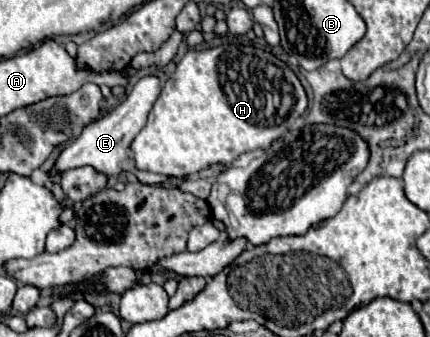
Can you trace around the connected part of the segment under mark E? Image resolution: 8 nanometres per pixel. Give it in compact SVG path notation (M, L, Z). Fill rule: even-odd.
M156 75L142 77L132 87L126 101L122 101L108 115L104 115L98 121L94 121L92 125L88 125L76 141L70 141L62 149L52 173L62 173L64 169L74 169L80 165L92 165L94 169L100 169L100 173L108 173L108 177L120 175L120 163L130 157L130 143L136 137L136 133L140 133L140 129L146 125L148 113L150 113L154 101L158 99L160 91L162 91L162 87L160 87L160 79Z

